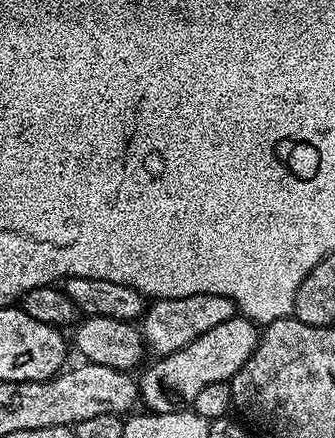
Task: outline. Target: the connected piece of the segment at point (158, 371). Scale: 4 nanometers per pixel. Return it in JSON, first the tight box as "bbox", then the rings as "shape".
{"bbox":[137,315,260,413],"shape":[[[236,315],[212,331],[204,331],[200,339],[188,343],[188,347],[177,349],[167,357],[159,357],[141,370],[142,377],[137,378],[140,401],[152,413],[180,413],[193,406],[196,395],[208,383],[229,382],[230,378],[248,363],[252,351],[256,351],[260,329],[250,318]]]}

